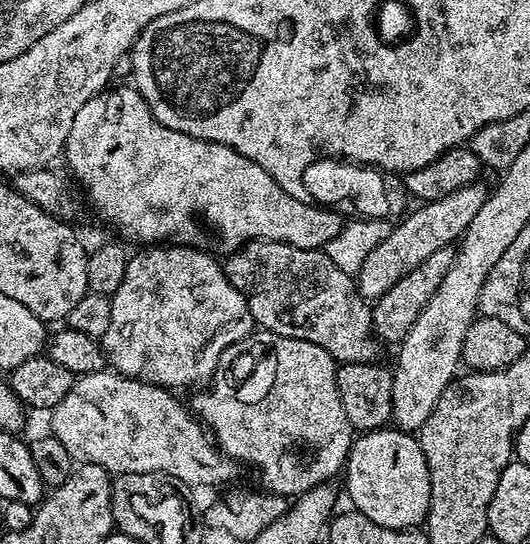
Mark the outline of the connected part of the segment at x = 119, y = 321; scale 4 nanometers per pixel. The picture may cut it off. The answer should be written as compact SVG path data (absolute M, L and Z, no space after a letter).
M153 244L148 248L141 248L138 254L134 253L127 264L127 276L123 276L123 284L111 296L111 325L99 341L101 349L105 352L106 363L116 373L137 378L141 382L150 382L152 386L164 386L166 388L177 388L173 386L197 386L201 388L212 379L213 372L217 368L217 356L219 353L217 342L217 329L233 322L236 318L245 318L245 297L231 284L231 280L225 274L225 267L220 261L216 262L209 254L204 254L204 249L196 246L178 246L176 244Z

